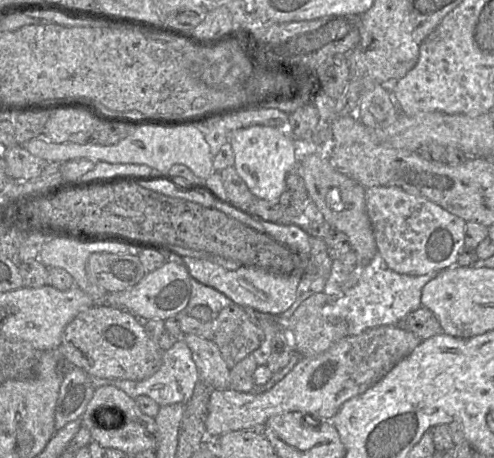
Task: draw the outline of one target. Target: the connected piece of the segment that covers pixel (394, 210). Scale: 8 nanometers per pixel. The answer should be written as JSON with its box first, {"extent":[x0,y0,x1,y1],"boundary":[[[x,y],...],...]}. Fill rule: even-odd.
{"extent":[365,186,466,275],"boundary":[[[373,186],[366,188],[365,193],[366,211],[377,252],[391,270],[400,274],[424,275],[456,265],[464,247],[466,221],[397,186]]]}

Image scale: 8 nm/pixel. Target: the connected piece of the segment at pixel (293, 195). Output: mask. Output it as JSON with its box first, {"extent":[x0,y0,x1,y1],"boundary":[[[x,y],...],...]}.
{"extent":[279,170,309,224],"boundary":[[[295,170],[288,173],[284,190],[279,197],[283,207],[280,224],[299,224],[309,196],[302,176]]]}

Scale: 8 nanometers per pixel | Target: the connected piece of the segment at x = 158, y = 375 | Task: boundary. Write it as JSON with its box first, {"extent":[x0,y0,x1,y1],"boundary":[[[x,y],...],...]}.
{"extent":[90,339,199,406],"boundary":[[[178,339],[170,349],[163,352],[159,370],[145,380],[132,381],[90,376],[90,381],[96,389],[101,386],[115,386],[133,399],[138,396],[148,396],[159,406],[166,406],[175,403],[187,403],[199,381],[199,374],[189,347],[183,339]]]}

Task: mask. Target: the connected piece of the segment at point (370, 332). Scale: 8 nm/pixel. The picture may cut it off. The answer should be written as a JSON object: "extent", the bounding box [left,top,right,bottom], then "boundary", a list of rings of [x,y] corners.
{"extent":[206,325,422,439],"boundary":[[[396,325],[367,329],[359,335],[339,340],[325,352],[303,357],[293,369],[271,389],[237,392],[230,389],[211,391],[206,416],[206,435],[216,439],[237,430],[260,429],[275,415],[299,411],[315,420],[329,420],[350,398],[365,392],[408,356],[422,340],[409,330]]]}

